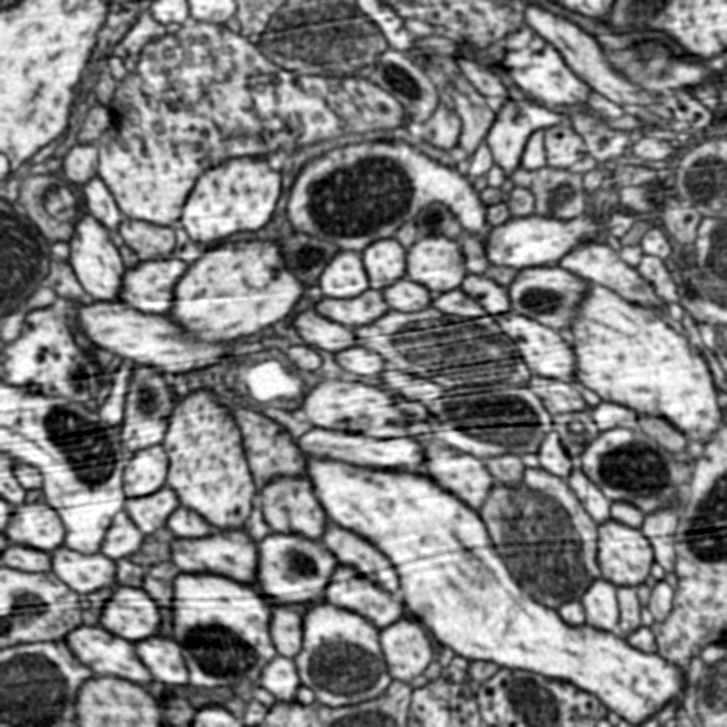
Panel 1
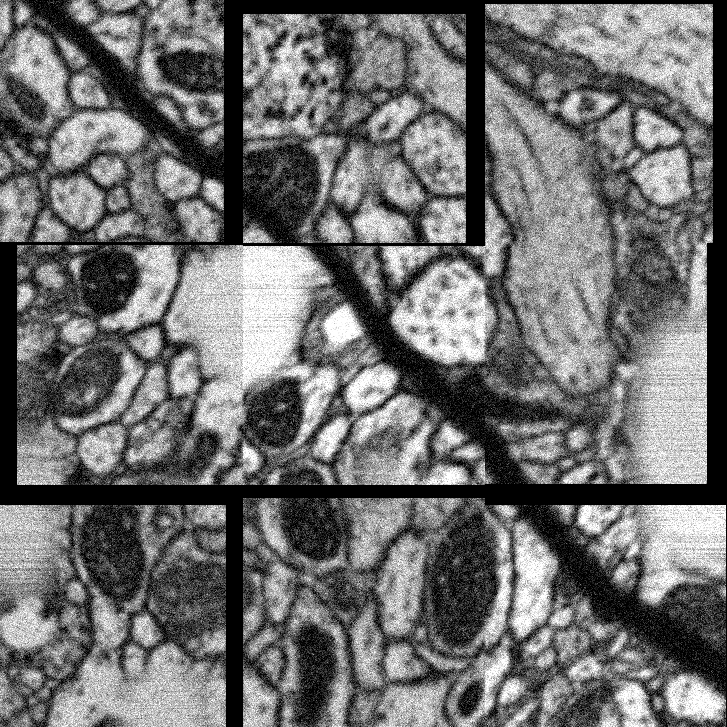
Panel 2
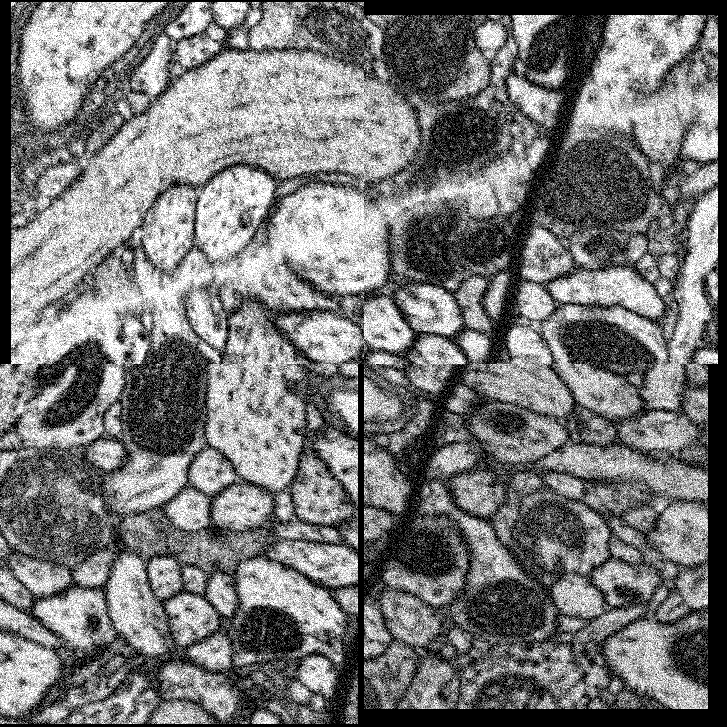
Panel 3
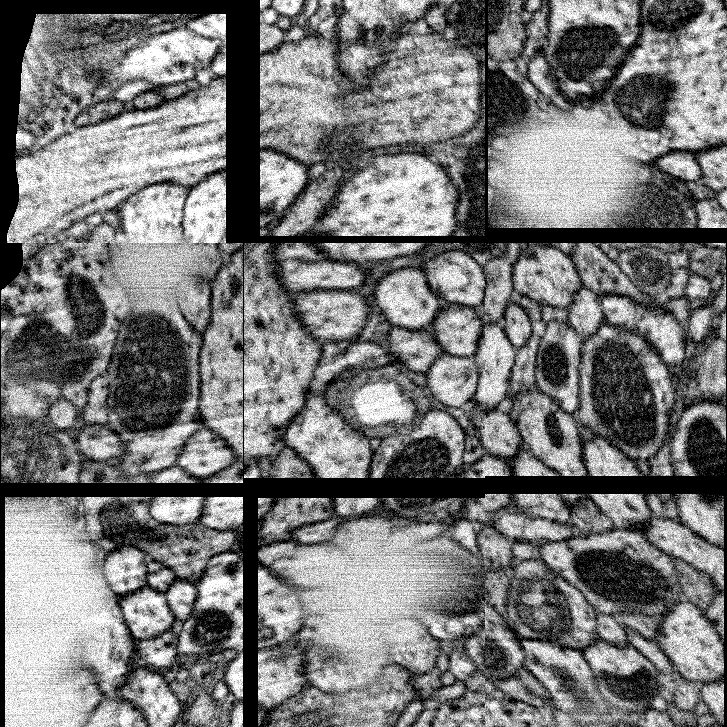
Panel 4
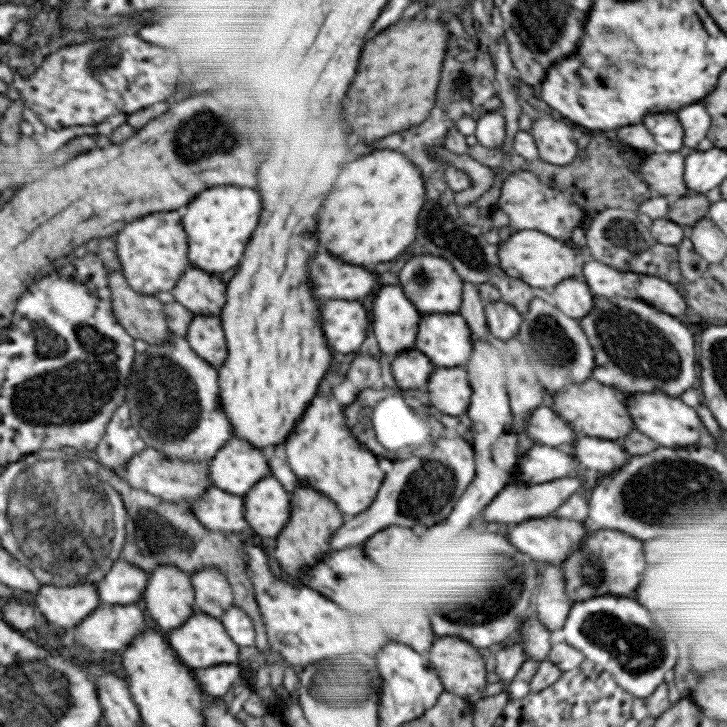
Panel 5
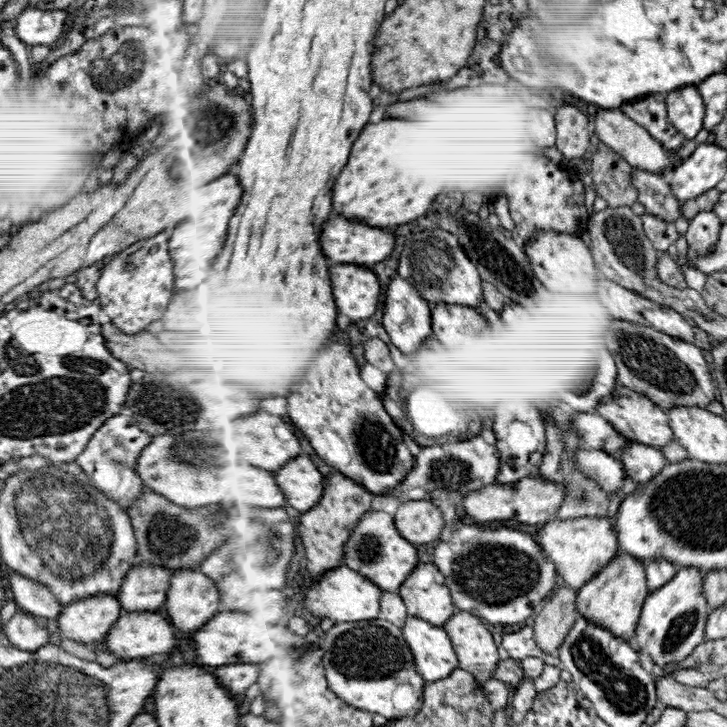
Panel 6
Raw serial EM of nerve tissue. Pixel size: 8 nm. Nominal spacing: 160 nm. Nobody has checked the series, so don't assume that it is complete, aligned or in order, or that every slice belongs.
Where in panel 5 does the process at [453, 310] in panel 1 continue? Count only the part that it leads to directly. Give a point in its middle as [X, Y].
[504, 323]

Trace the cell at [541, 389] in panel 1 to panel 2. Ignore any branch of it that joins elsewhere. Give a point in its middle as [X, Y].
[365, 639]

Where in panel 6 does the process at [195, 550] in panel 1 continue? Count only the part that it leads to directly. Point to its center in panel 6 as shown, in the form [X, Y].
[376, 551]

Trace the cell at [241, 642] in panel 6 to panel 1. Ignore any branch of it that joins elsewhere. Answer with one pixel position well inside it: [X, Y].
[131, 615]

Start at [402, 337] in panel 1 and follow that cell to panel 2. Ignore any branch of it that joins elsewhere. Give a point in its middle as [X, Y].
[383, 453]

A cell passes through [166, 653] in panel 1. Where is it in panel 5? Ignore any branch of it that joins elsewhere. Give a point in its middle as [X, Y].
[216, 680]

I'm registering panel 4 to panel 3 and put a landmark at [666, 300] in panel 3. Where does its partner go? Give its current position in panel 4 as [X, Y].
[681, 326]

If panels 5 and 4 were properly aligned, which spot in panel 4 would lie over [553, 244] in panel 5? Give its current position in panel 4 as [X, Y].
[587, 274]

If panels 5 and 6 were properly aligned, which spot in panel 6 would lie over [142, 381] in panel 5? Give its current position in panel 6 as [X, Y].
[128, 391]

